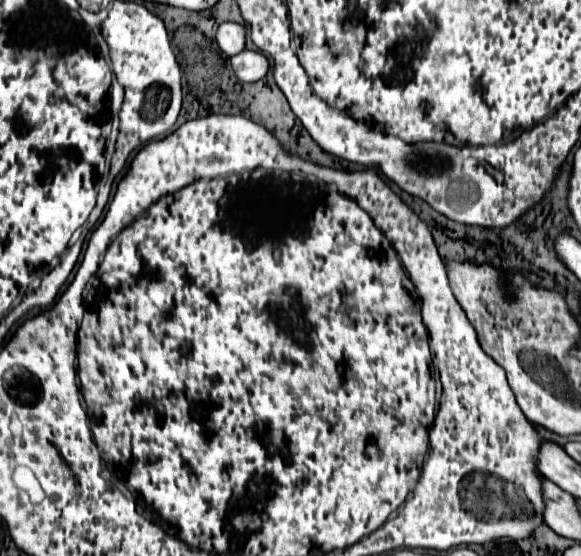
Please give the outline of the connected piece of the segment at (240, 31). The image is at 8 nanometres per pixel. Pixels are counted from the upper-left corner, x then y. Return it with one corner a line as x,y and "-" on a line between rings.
223,22
217,28
215,40
217,40
219,48
231,58
245,48
245,28
235,22

